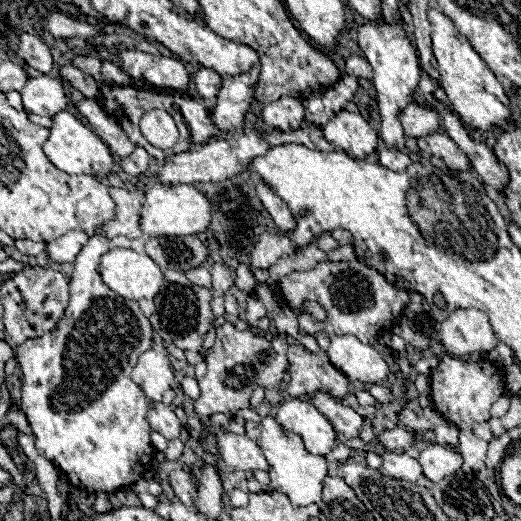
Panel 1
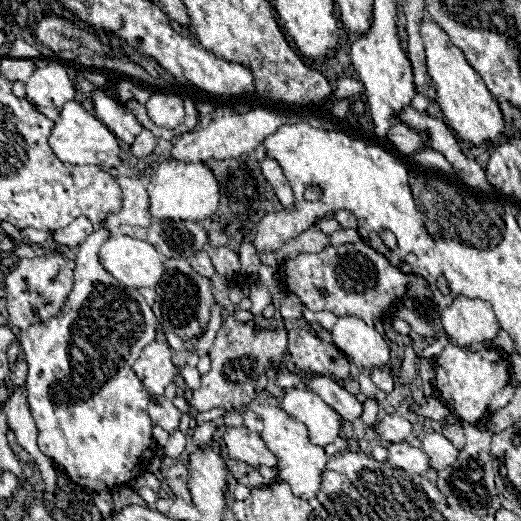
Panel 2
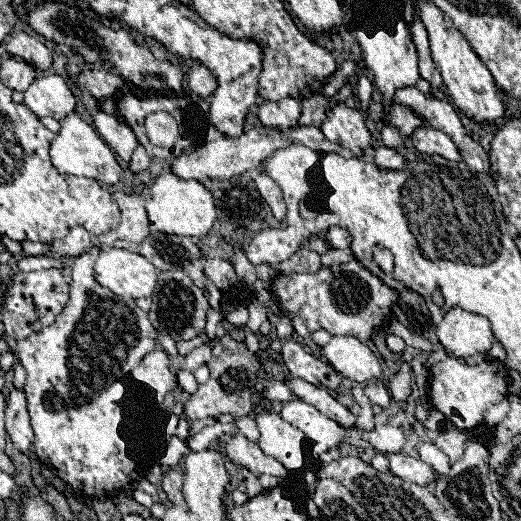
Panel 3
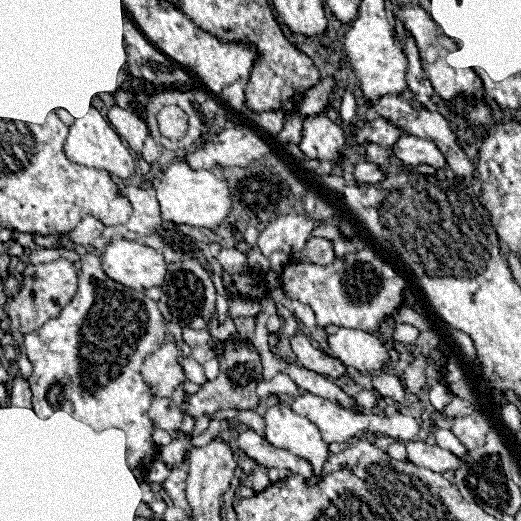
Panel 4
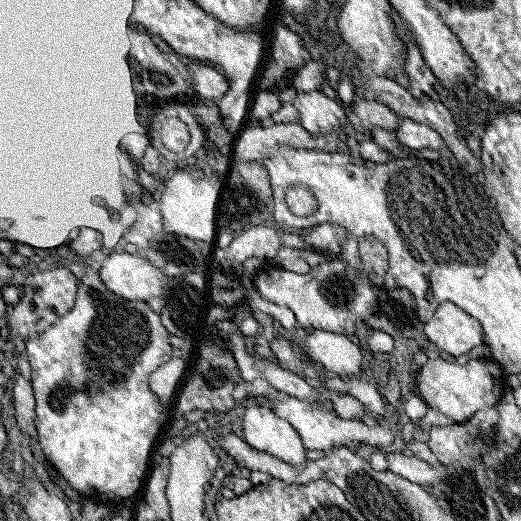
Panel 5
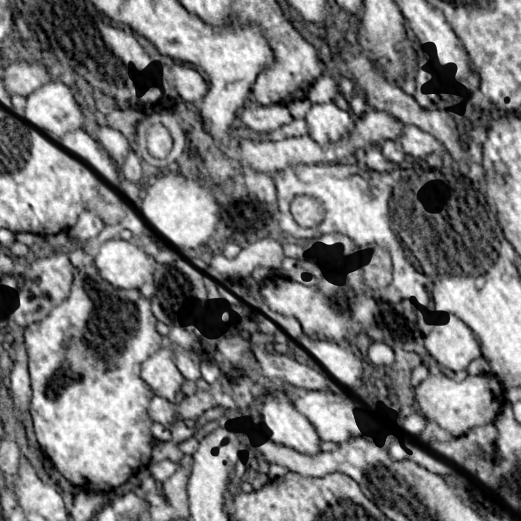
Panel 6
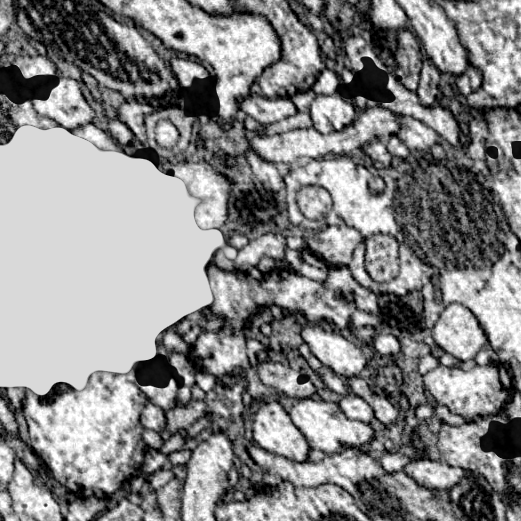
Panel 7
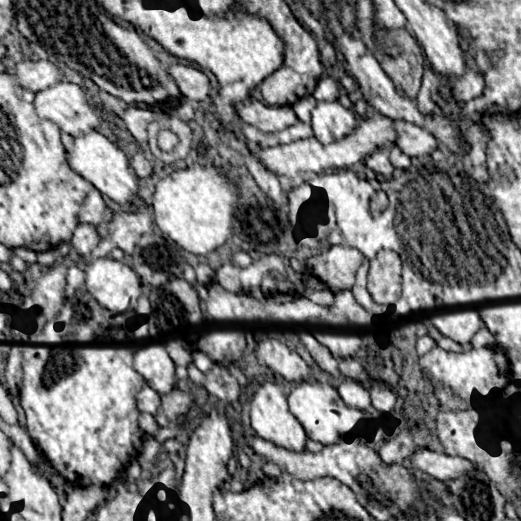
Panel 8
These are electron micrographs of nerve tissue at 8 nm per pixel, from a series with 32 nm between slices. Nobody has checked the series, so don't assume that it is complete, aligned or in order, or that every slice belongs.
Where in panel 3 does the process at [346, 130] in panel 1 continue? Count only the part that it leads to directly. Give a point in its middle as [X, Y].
[345, 126]

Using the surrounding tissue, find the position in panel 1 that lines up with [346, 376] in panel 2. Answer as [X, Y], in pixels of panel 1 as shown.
[342, 390]

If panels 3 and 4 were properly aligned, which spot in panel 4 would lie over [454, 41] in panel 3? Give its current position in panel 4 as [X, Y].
[446, 48]

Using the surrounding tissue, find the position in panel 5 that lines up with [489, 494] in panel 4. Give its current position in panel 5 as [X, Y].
[465, 506]

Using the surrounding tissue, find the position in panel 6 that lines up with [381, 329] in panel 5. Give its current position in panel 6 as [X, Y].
[384, 341]

